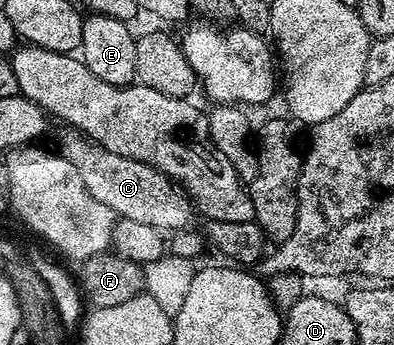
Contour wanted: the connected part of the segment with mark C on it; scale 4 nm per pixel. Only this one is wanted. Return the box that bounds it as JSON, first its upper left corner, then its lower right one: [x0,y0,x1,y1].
[58,128,198,232]

